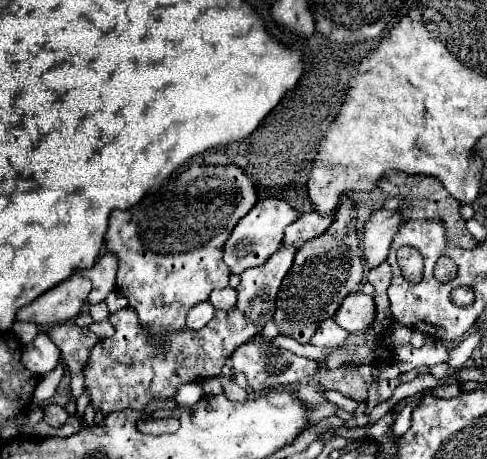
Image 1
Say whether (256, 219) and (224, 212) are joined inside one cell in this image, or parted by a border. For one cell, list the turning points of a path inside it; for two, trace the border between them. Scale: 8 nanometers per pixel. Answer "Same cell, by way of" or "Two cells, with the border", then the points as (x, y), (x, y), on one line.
Two cells, with the border (233, 274), (223, 260), (225, 242), (229, 239), (233, 228), (237, 226), (239, 220), (253, 209), (258, 199)

